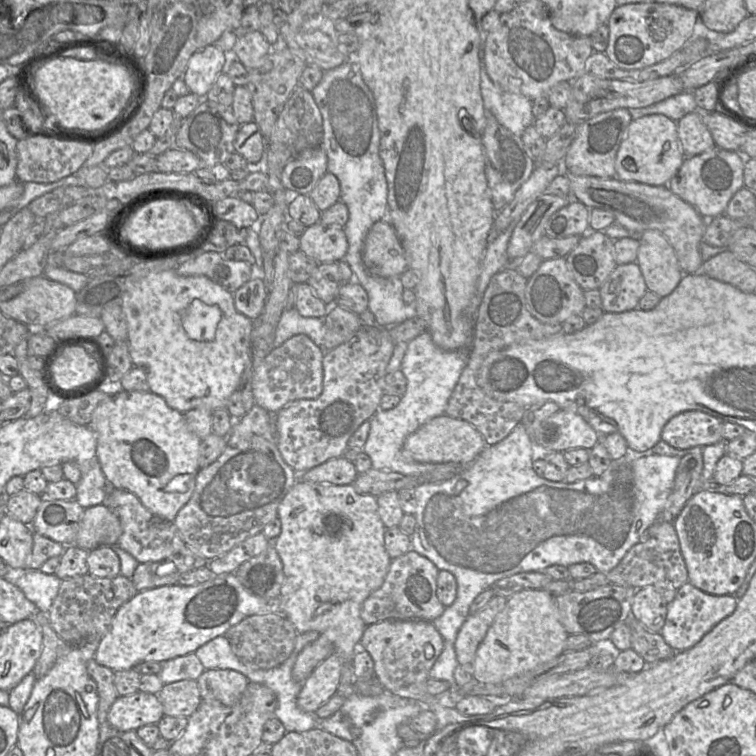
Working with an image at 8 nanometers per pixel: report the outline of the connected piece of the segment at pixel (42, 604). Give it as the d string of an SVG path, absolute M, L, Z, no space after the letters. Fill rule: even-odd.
M11 569L3 577L20 588L42 613L48 613L62 581L55 574L46 574L40 569Z

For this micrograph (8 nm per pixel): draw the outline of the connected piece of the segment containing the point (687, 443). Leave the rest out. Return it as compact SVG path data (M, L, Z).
M684 411L665 424L661 440L678 449L716 444L723 440L723 422L702 411Z

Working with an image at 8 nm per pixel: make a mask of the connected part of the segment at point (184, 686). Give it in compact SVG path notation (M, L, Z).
M189 679L164 684L157 695L165 716L189 717L202 701L198 683Z

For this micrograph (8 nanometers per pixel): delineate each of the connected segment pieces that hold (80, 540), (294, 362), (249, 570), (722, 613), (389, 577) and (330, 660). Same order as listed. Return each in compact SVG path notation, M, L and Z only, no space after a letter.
M105 504L84 510L74 544L91 551L100 546L115 546L122 534L119 517Z
M304 334L294 335L279 347L272 349L254 371L254 403L269 413L276 414L295 400L317 398L323 389L324 352Z
M272 542L260 555L241 564L234 572L242 586L252 595L277 598L283 585L283 566Z
M687 582L677 589L674 600L668 604L660 634L674 651L688 650L698 644L719 622L730 616L735 611L737 602L734 595L708 594Z
M413 550L393 559L382 586L363 602L360 612L362 620L367 626L383 620L433 622L446 608L437 596L438 573L439 570L429 559Z
M334 651L306 679L297 697L298 707L305 712L315 711L337 692L342 660Z

